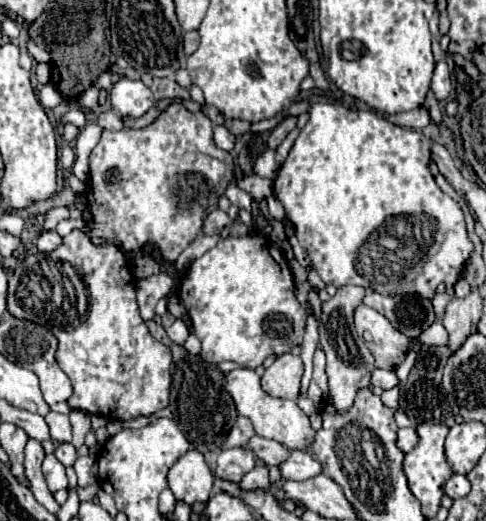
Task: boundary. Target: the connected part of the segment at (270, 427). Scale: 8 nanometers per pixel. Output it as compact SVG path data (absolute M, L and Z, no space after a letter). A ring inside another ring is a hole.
M236 368L226 374L226 390L234 398L234 404L238 408L238 414L246 416L252 420L256 434L262 438L272 438L272 440L282 440L292 450L306 448L310 446L310 440L314 440L314 430L310 428L308 416L298 408L296 402L292 400L278 400L268 396L262 386L260 386L260 376L256 370L250 368Z

